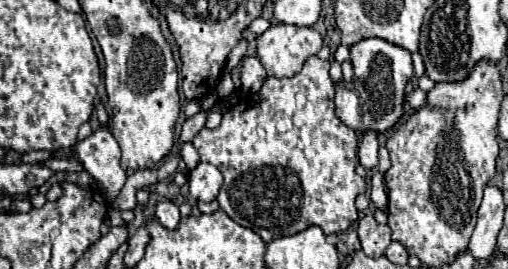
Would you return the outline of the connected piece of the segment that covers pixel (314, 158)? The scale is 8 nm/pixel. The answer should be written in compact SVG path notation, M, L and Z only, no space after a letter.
M313 55L299 75L291 79L267 77L257 99L251 97L251 103L241 101L229 107L217 129L203 127L193 139L201 161L219 167L225 177L219 207L239 225L259 233L265 243L281 235L295 235L309 225L319 225L325 235L343 233L357 221L355 199L365 193L365 179L355 173L359 137L335 117L333 97L335 85L329 77L329 61Z

